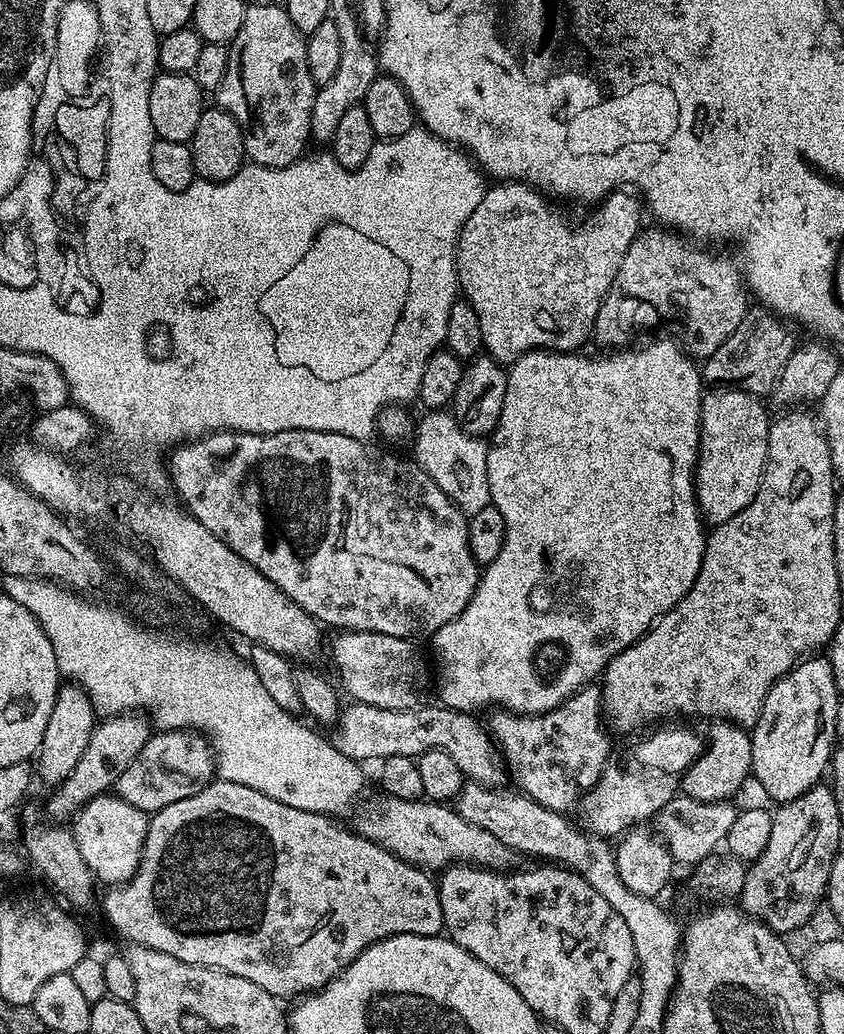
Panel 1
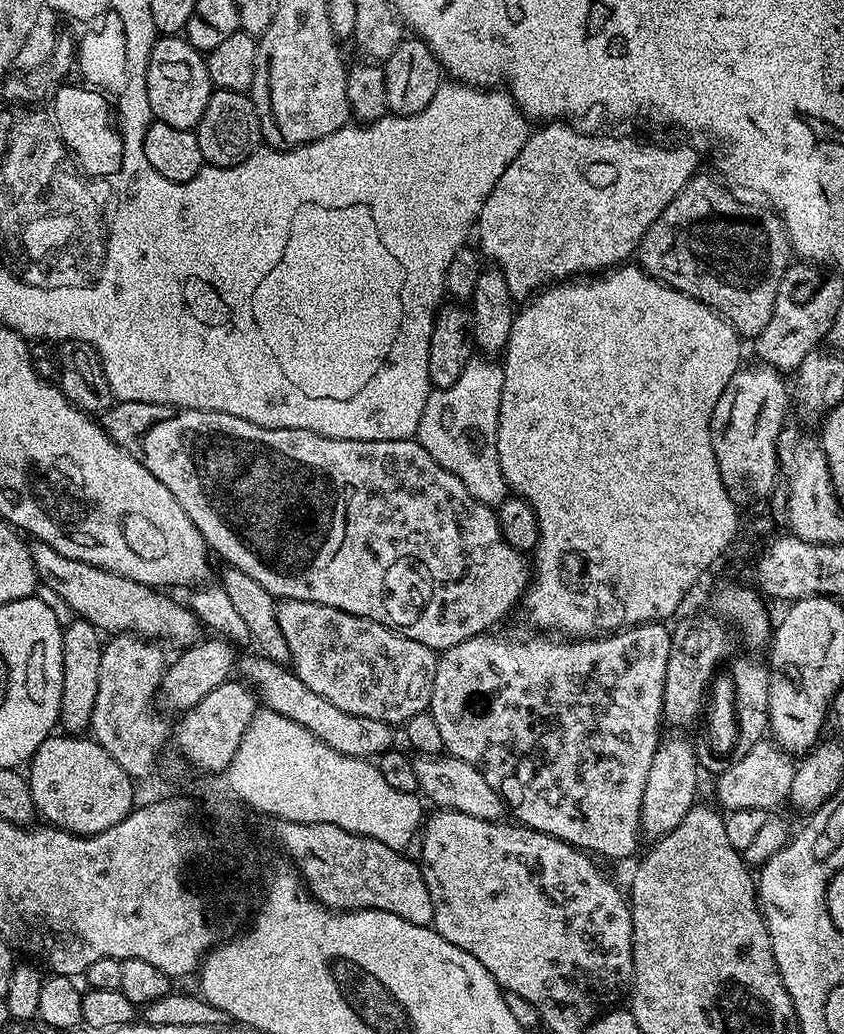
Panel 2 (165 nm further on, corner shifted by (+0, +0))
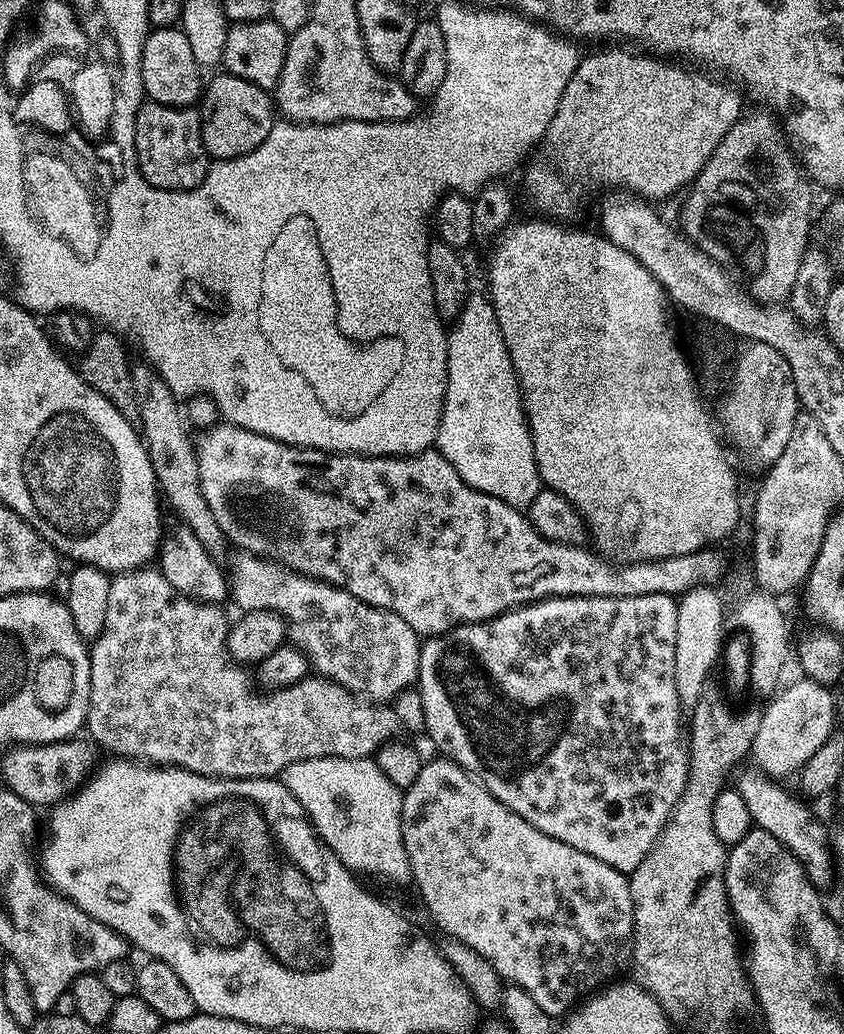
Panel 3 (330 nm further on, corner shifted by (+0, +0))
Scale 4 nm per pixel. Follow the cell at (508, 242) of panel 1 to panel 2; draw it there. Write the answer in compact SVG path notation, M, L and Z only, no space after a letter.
M548 122L529 135L526 146L518 150L518 158L506 166L502 178L494 182L494 190L486 198L486 202L480 211L478 221L478 233L480 232L480 244L478 248L485 257L488 256L493 265L500 269L500 272L506 278L506 286L510 290L513 298L531 297L539 293L545 286L555 285L557 282L567 281L569 278L584 278L589 274L600 274L605 270L611 270L617 266L623 265L629 259L628 256L637 251L640 247L640 239L650 230L654 218L674 202L678 190L686 186L686 182L697 175L700 164L700 156L688 144L676 144L673 148L667 148L664 144L647 144L644 140L635 140L632 136L624 136L619 140L616 136L587 136L584 132L579 132L576 128L571 128L568 122Z

